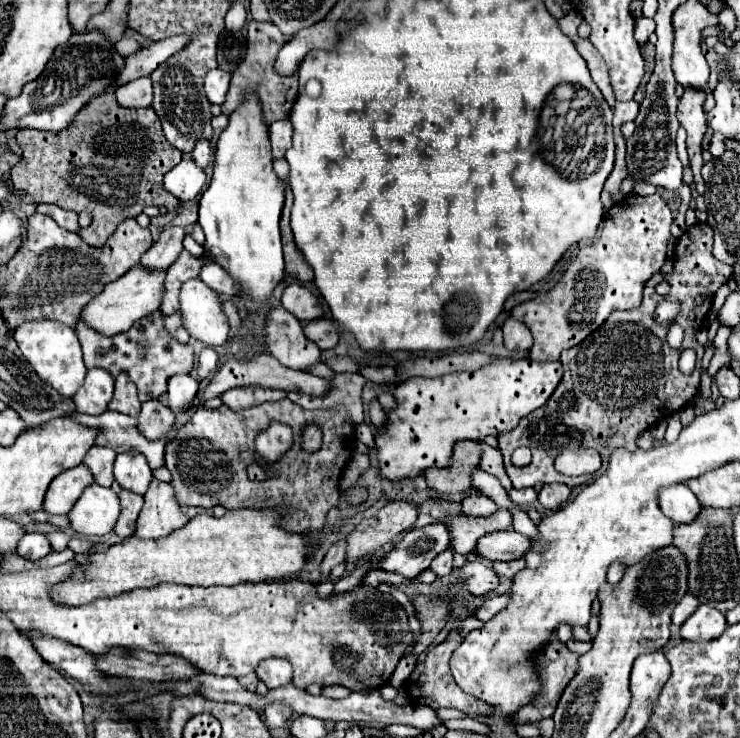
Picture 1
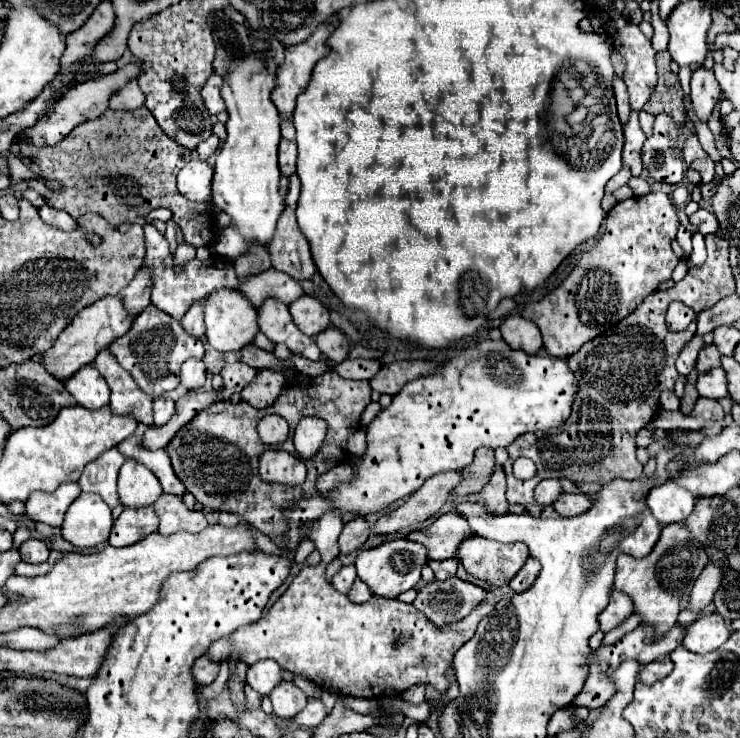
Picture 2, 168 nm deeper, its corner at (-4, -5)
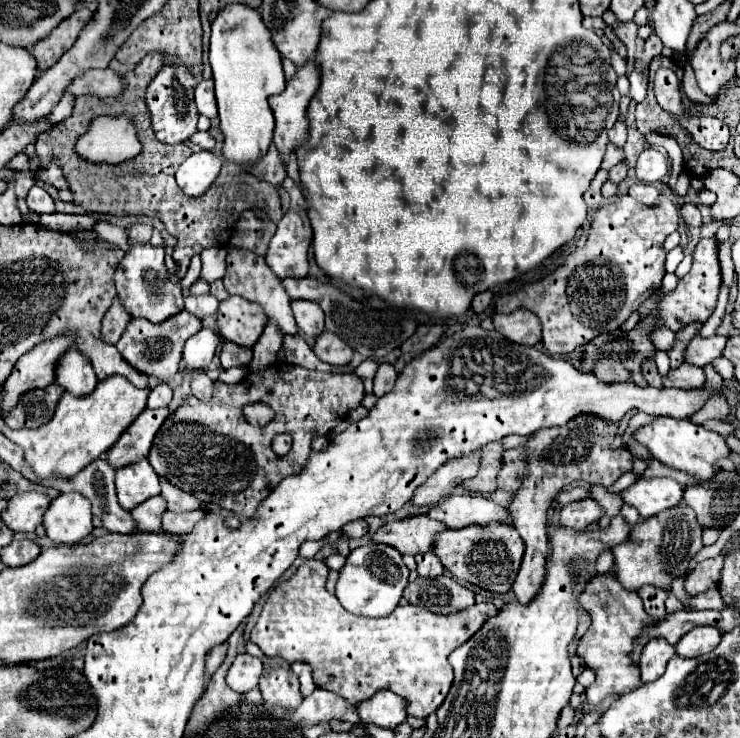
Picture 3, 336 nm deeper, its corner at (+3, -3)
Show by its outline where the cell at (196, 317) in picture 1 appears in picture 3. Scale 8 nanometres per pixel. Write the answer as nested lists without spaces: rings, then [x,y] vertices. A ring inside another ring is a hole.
[[[230,296],[228,300],[220,302],[216,330],[224,340],[252,348],[266,324],[268,318],[262,306],[256,302],[250,302],[242,296]]]

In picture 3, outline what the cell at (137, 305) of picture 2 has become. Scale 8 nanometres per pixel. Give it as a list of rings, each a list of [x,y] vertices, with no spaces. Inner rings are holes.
[[[118,298],[114,300],[114,304],[110,306],[110,310],[106,312],[104,320],[102,320],[102,338],[108,344],[116,344],[126,328],[126,324],[130,322],[130,314],[126,314],[126,310],[122,310]]]

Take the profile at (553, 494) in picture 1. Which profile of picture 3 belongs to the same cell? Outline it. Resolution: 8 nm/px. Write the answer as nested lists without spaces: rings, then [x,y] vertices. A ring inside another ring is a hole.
[[[586,498],[586,500],[578,500],[564,506],[560,512],[560,524],[582,532],[602,516],[604,516],[604,510],[592,498]]]

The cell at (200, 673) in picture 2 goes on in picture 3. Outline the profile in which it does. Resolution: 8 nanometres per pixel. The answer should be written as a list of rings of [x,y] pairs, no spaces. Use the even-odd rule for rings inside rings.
[[[222,642],[222,644],[218,644],[218,646],[214,646],[210,650],[210,654],[206,656],[206,674],[214,674],[218,670],[218,666],[226,658],[226,652],[228,652],[228,644],[226,642]]]

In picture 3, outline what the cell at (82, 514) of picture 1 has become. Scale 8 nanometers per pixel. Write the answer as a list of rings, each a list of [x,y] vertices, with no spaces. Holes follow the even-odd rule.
[[[78,492],[60,494],[44,514],[46,536],[58,544],[78,544],[92,532],[92,510],[88,498]]]

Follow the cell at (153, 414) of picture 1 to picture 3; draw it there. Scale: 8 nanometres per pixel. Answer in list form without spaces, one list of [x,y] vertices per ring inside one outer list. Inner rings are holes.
[[[160,382],[158,386],[152,388],[150,396],[148,396],[148,408],[164,408],[168,406],[172,400],[172,388],[164,382]]]

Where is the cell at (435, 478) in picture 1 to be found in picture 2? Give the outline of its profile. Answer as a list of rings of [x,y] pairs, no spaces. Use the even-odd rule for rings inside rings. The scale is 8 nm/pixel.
[[[479,448],[475,452],[473,462],[461,470],[463,480],[453,488],[453,494],[467,496],[467,494],[479,492],[487,484],[493,470],[495,470],[493,450],[491,448]]]

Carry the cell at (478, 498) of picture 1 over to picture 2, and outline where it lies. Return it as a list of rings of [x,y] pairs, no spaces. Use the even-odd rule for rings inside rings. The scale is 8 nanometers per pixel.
[[[497,468],[489,482],[485,484],[485,488],[479,492],[481,496],[481,504],[485,506],[485,510],[493,516],[501,516],[507,512],[507,498],[505,498],[505,472],[501,468]]]

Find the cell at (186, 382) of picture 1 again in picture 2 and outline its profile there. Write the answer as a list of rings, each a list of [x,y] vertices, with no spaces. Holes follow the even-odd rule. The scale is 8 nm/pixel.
[[[187,360],[181,368],[181,386],[197,390],[205,384],[205,364],[201,360]]]

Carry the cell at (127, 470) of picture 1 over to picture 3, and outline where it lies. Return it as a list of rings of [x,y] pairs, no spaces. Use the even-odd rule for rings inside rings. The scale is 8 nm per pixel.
[[[142,460],[116,470],[116,492],[120,506],[132,510],[144,500],[160,494],[160,478],[154,474],[150,462]]]

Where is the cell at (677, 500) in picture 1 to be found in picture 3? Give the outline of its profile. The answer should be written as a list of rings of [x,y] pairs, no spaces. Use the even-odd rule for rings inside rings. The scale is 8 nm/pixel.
[[[638,478],[620,492],[624,504],[634,506],[642,518],[650,518],[682,500],[684,488],[672,478]]]

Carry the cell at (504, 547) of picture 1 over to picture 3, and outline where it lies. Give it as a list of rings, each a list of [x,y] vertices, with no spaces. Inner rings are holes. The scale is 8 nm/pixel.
[[[490,524],[490,526],[466,526],[460,530],[444,530],[434,538],[432,552],[444,564],[446,570],[452,572],[458,580],[476,584],[484,590],[492,592],[508,592],[518,576],[520,562],[524,556],[524,542],[520,534],[506,524]]]

